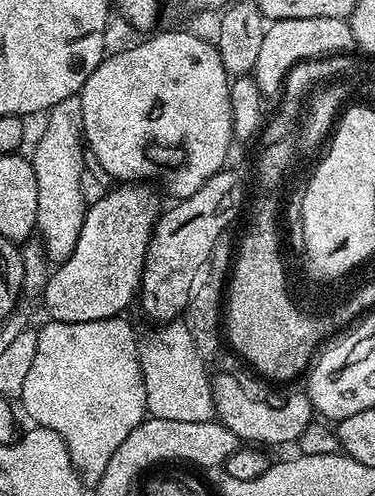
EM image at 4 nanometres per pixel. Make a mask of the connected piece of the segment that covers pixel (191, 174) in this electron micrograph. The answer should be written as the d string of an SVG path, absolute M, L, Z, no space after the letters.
M163 28L144 38L147 39L136 41L128 51L106 55L93 76L85 80L79 94L84 110L85 146L90 157L92 154L99 161L100 168L115 178L111 180L123 184L147 180L143 178L153 177L158 170L172 169L167 174L168 192L175 200L188 198L228 165L227 153L233 143L229 75L214 45L190 34L187 28Z

